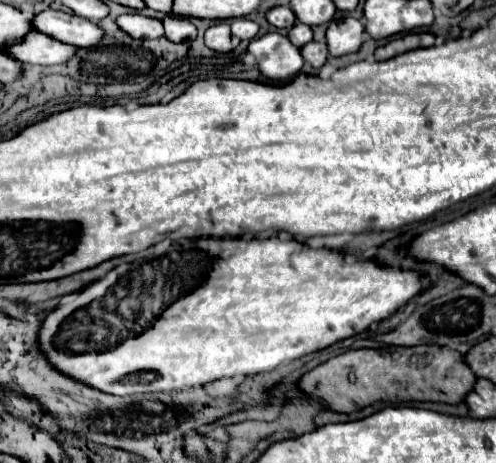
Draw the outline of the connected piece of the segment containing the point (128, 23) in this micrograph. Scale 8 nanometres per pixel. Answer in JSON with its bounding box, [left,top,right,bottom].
[117,13,163,39]

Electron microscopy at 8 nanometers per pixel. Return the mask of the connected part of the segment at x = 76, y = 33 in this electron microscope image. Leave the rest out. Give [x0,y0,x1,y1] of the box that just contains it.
[33,9,103,47]

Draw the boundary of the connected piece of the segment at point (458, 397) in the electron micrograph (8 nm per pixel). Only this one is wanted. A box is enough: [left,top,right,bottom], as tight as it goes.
[299,345,477,413]

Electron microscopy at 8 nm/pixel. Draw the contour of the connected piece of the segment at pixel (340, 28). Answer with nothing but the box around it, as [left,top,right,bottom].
[327,17,363,57]

